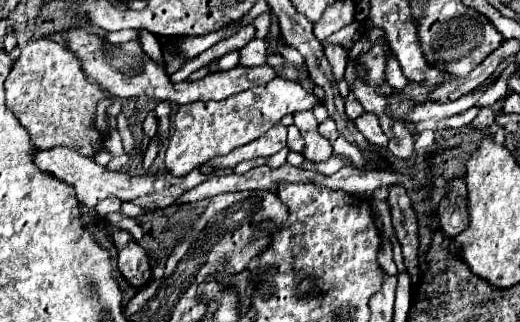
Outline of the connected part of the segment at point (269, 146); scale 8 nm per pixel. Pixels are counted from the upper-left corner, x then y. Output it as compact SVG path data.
M276 124L262 138L258 138L258 140L246 144L246 146L240 146L240 148L232 150L226 156L212 158L204 166L200 166L200 172L210 174L214 170L230 170L242 160L252 160L252 158L258 158L258 156L272 156L272 154L280 152L286 146L286 132L288 132L286 126Z

